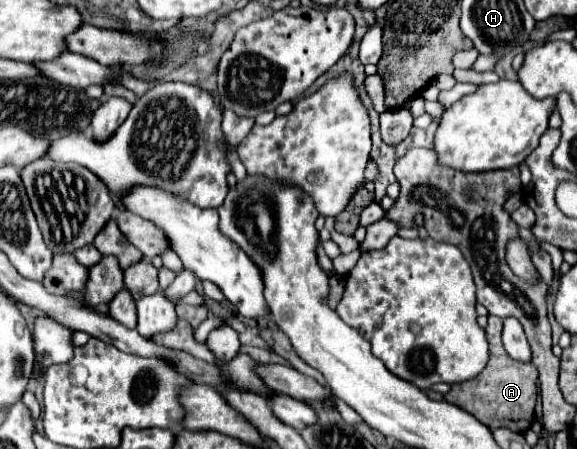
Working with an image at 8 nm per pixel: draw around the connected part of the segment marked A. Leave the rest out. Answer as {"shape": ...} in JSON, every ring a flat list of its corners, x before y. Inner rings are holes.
{"shape":[[489,316,489,326,485,332,487,332,491,356,485,370,473,380,451,384,451,390,445,394,445,400,473,414,479,422,483,422,491,430,497,426,507,426,513,432,525,432,535,418,539,372,537,368,533,368,533,364,523,364,509,358,501,342,501,330,503,330,503,320,497,316]]}

